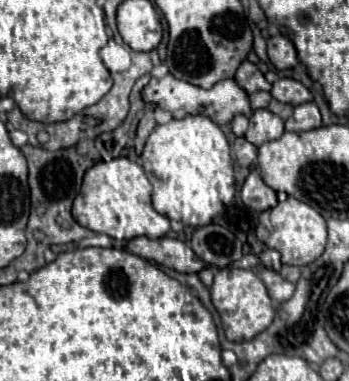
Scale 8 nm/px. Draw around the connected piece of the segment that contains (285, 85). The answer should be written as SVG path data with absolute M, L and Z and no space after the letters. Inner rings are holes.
M279 79L277 83L273 83L273 89L271 89L271 95L281 101L281 103L289 103L289 105L301 105L301 103L307 103L307 101L313 101L313 95L309 93L309 89L295 81L295 79Z

